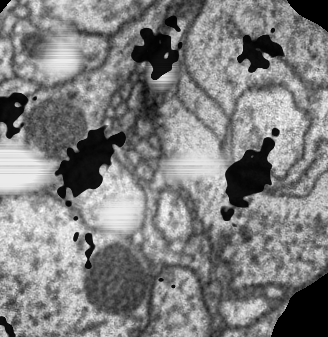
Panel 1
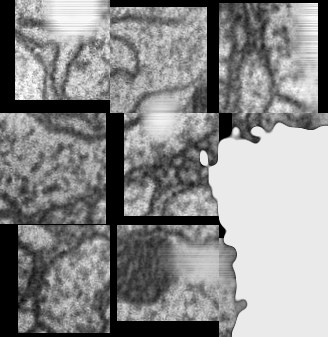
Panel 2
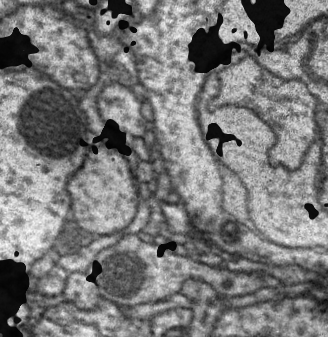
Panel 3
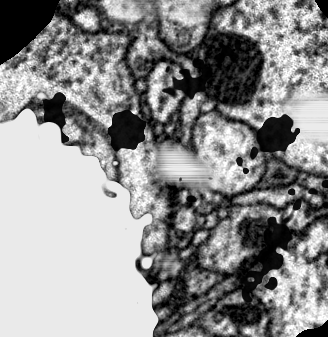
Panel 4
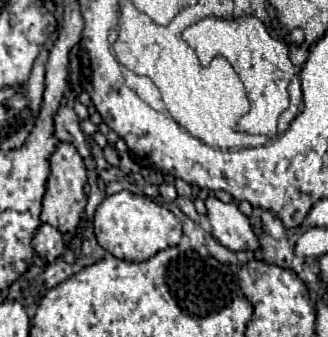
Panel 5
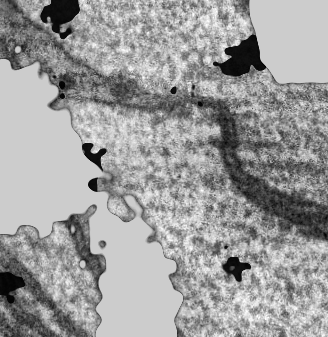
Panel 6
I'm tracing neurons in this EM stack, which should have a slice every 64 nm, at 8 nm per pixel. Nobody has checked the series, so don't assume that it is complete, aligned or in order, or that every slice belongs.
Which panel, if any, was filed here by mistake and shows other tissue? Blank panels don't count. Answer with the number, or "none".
6

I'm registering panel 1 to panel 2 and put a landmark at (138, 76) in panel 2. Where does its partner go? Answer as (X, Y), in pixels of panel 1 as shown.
(233, 96)

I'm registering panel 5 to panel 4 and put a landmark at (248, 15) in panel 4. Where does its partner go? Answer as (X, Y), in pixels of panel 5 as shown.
(225, 333)

